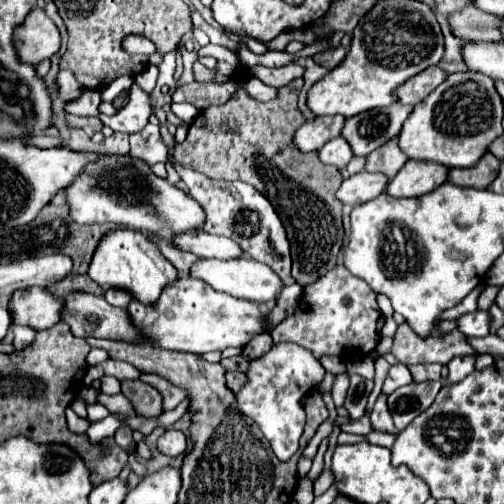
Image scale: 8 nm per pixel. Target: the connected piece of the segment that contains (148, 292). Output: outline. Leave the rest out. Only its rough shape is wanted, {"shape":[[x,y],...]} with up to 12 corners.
{"shape":[[110,231],[90,263],[100,287],[156,303],[178,271],[140,231]]}

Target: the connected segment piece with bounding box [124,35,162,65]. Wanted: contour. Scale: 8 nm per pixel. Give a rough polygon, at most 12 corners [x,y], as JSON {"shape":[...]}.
{"shape":[[138,35],[124,39],[124,49],[132,55],[148,55],[152,65],[162,61],[156,45]]}

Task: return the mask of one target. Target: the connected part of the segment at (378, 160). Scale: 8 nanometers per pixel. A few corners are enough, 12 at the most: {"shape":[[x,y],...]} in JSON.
{"shape":[[394,137],[366,157],[366,171],[392,179],[408,157]]}

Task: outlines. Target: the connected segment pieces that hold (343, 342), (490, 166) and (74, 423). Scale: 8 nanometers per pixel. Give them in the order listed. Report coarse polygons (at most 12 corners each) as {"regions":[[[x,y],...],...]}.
{"regions":[[[340,263],[270,335],[316,359],[378,345],[376,293]],[[486,153],[470,169],[450,169],[448,181],[488,189],[500,161]],[[70,406],[65,416],[68,431],[86,433],[90,423],[80,419]]]}

